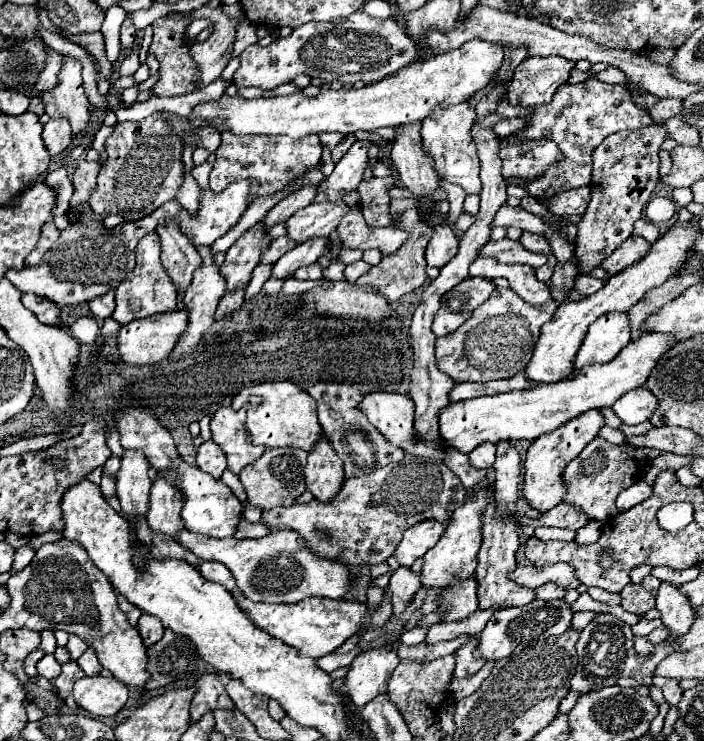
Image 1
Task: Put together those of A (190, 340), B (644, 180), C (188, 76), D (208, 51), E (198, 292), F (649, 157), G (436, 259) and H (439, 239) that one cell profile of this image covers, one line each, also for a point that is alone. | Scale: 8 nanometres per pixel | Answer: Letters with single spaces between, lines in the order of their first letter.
A E
B F
C
D
G H

